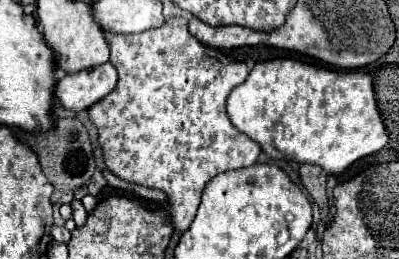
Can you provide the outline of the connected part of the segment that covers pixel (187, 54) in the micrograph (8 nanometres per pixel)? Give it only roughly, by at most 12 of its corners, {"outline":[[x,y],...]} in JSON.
{"outline":[[184,17],[108,33],[88,109],[104,163],[190,227],[208,181],[260,145],[226,99],[248,67]]}

